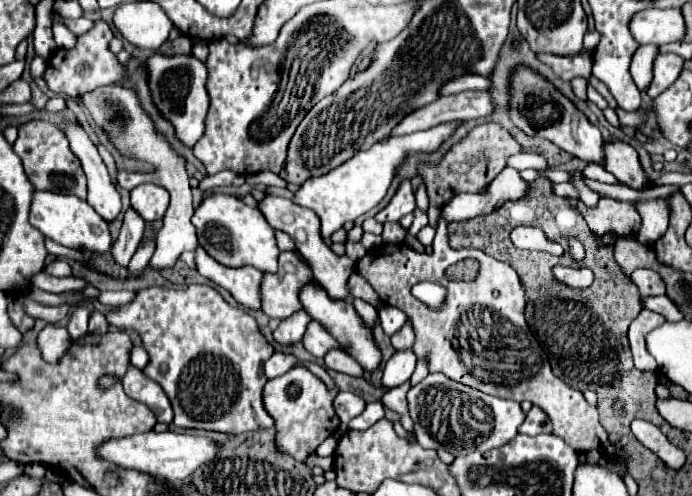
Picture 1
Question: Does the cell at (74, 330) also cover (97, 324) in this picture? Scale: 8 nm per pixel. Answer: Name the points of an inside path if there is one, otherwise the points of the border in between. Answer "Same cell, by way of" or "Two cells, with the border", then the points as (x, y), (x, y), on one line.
Two cells, with the border (88, 333), (88, 323), (92, 312)

